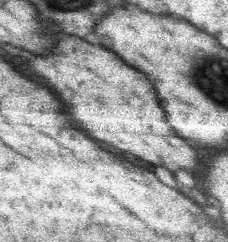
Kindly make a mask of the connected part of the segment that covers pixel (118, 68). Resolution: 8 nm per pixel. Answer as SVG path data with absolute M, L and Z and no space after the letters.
M61 34L55 50L45 56L27 62L31 70L43 76L51 86L61 94L61 100L69 106L71 118L81 122L93 138L101 138L107 144L123 152L141 154L139 160L145 160L155 166L165 166L167 170L197 170L199 152L181 140L165 120L155 87L149 77L135 68L129 68L113 52L91 46L77 36Z

